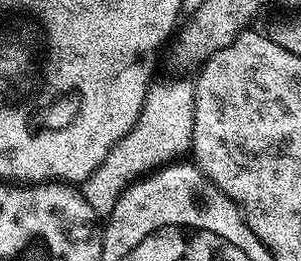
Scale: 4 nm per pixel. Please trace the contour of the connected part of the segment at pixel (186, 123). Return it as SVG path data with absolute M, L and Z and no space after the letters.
M175 80L165 84L154 83L148 89L142 110L129 131L124 133L81 186L83 197L89 202L96 217L107 218L116 206L120 194L135 180L176 161L190 149L192 138L194 83Z

